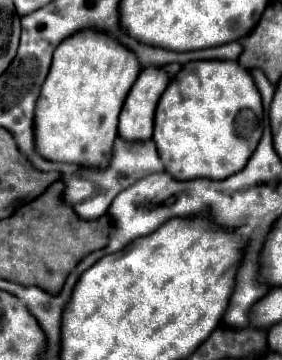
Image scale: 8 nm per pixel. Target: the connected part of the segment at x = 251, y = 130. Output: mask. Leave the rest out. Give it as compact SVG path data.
M200 60L184 64L184 68L170 80L168 88L164 90L156 108L154 142L166 172L174 180L224 180L248 164L248 158L254 154L262 138L262 128L262 100L250 72L244 70L238 62Z

